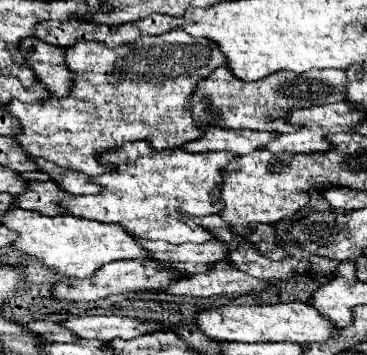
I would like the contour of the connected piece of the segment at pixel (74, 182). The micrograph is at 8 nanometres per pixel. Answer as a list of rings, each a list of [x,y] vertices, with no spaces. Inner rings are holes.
[[[38,159],[38,169],[48,173],[52,177],[52,181],[56,181],[58,185],[62,185],[62,189],[66,189],[72,195],[98,195],[104,187],[98,183],[92,183],[90,177],[84,177],[82,173],[76,173],[72,169],[64,169],[58,167],[56,163]]]

